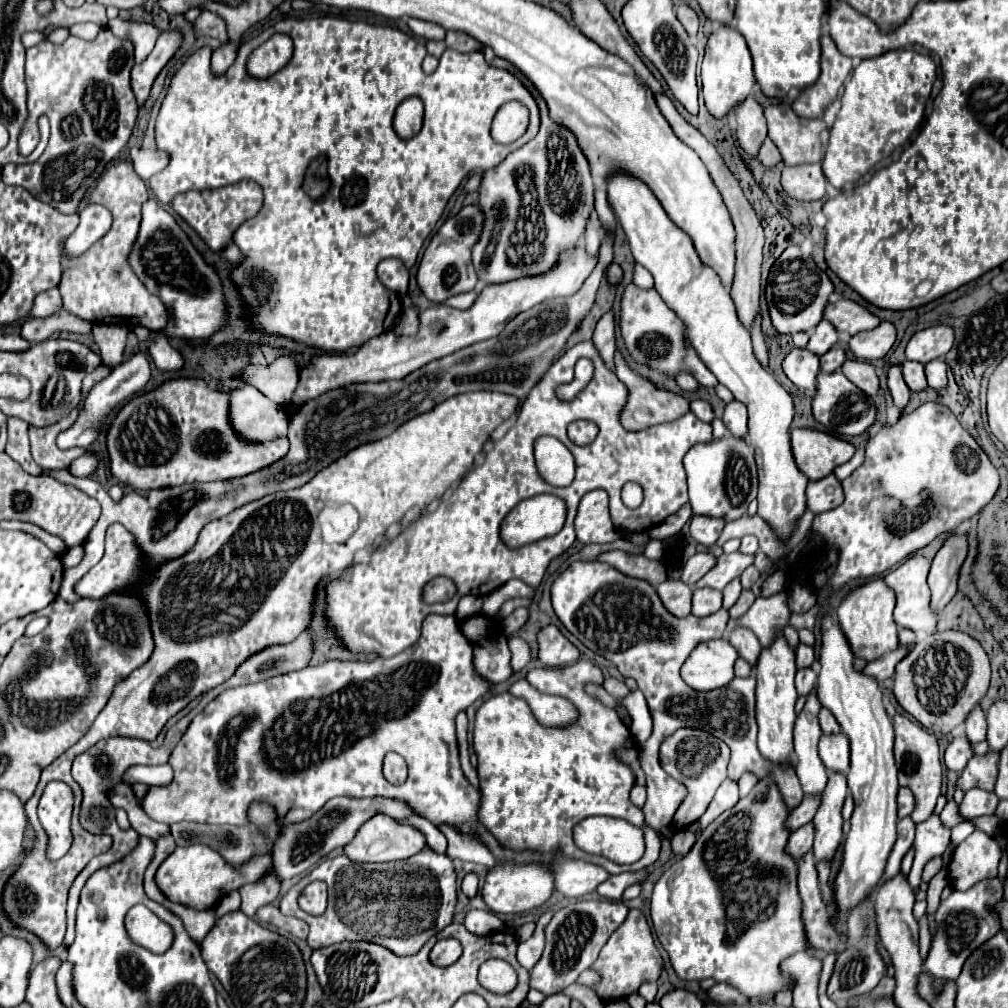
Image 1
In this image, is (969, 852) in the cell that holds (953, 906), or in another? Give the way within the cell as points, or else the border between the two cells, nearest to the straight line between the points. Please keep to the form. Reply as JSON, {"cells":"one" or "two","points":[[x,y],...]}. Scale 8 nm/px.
{"cells":"two","points":[[954,890],[965,891],[968,890],[971,886],[973,886],[973,884],[976,884],[977,882],[982,882],[987,878],[998,876]]}

